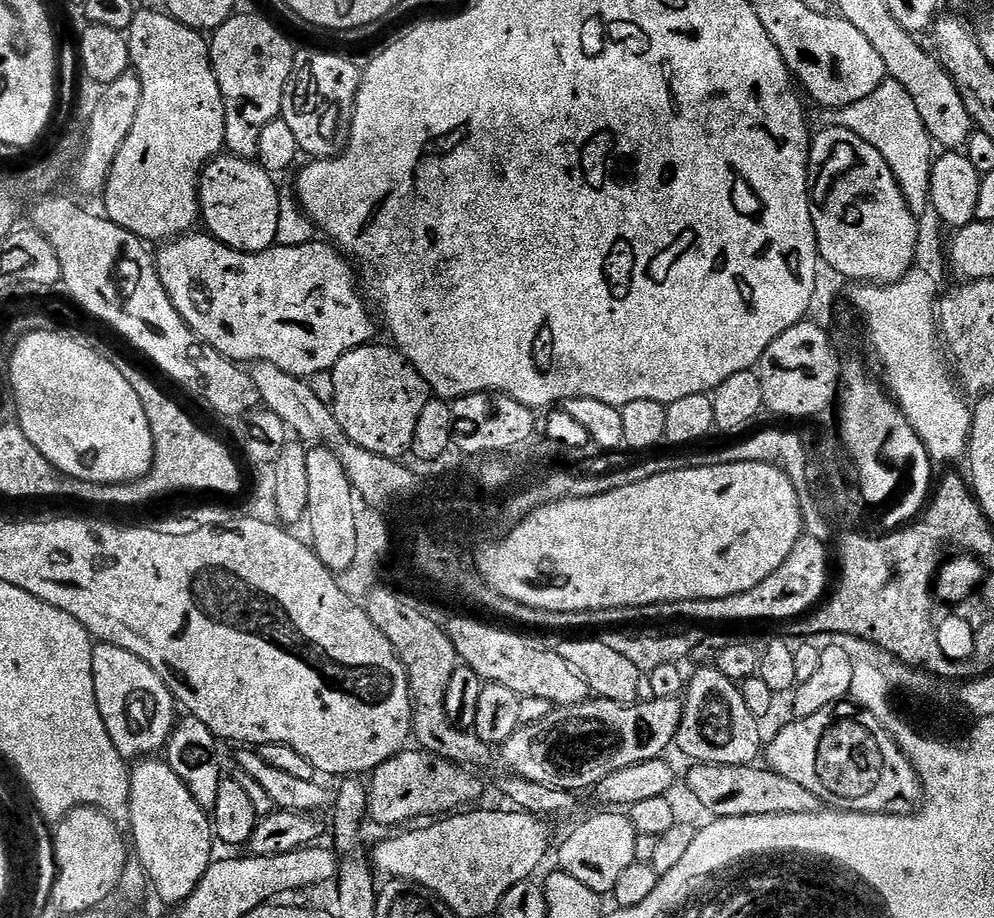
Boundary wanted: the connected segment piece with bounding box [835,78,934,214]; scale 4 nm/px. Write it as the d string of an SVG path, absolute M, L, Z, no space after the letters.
M886 78L878 86L878 90L874 90L874 94L862 98L862 102L854 102L839 109L835 116L835 123L839 127L858 134L863 140L869 140L875 148L883 151L912 211L917 214L923 214L924 211L927 213L930 208L928 195L934 163L934 141L923 124L914 98L906 89L898 81Z

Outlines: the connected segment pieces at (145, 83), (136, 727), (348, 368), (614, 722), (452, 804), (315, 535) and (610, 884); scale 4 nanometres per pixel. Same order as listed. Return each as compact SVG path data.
M141 7L134 14L126 35L131 67L142 82L142 103L138 106L134 127L126 134L118 158L114 158L110 178L102 193L102 212L145 242L167 242L191 233L195 229L192 227L201 223L200 173L215 156L225 151L226 106L212 69L209 41L195 28L178 22L163 10L155 12L152 8Z
M97 643L92 650L92 673L94 674L94 694L98 698L98 714L102 714L102 722L106 722L106 734L110 734L110 742L124 756L125 761L136 762L141 758L151 757L165 747L178 719L178 705L172 691L162 682L160 675L142 662L130 650L122 650L117 644Z
M376 343L363 344L338 358L331 371L334 398L330 407L349 440L379 456L400 458L411 449L414 426L418 426L430 389L399 350L387 343Z
M589 698L581 704L556 708L542 722L517 728L502 745L502 752L515 775L580 794L583 788L595 789L614 770L661 759L664 751L673 747L683 717L684 706L679 699L644 698L634 704L623 704Z
M412 751L398 753L371 773L368 811L371 819L381 826L387 824L404 826L409 822L419 821L416 820L419 816L436 818L441 814L452 814L471 805L468 803L472 800L473 773L467 767L460 767L459 764L444 760L428 751Z
M315 445L307 451L306 471L309 478L306 524L310 526L313 552L334 574L342 573L350 568L356 556L356 495L352 483L336 452L327 445Z
M600 810L597 816L592 816L589 820L584 820L564 841L560 844L560 864L559 867L574 878L578 878L578 882L582 882L582 886L590 886L590 890L594 890L598 894L611 893L618 882L618 878L625 874L631 864L637 863L636 858L636 838L637 831L627 815L624 816L620 810Z

